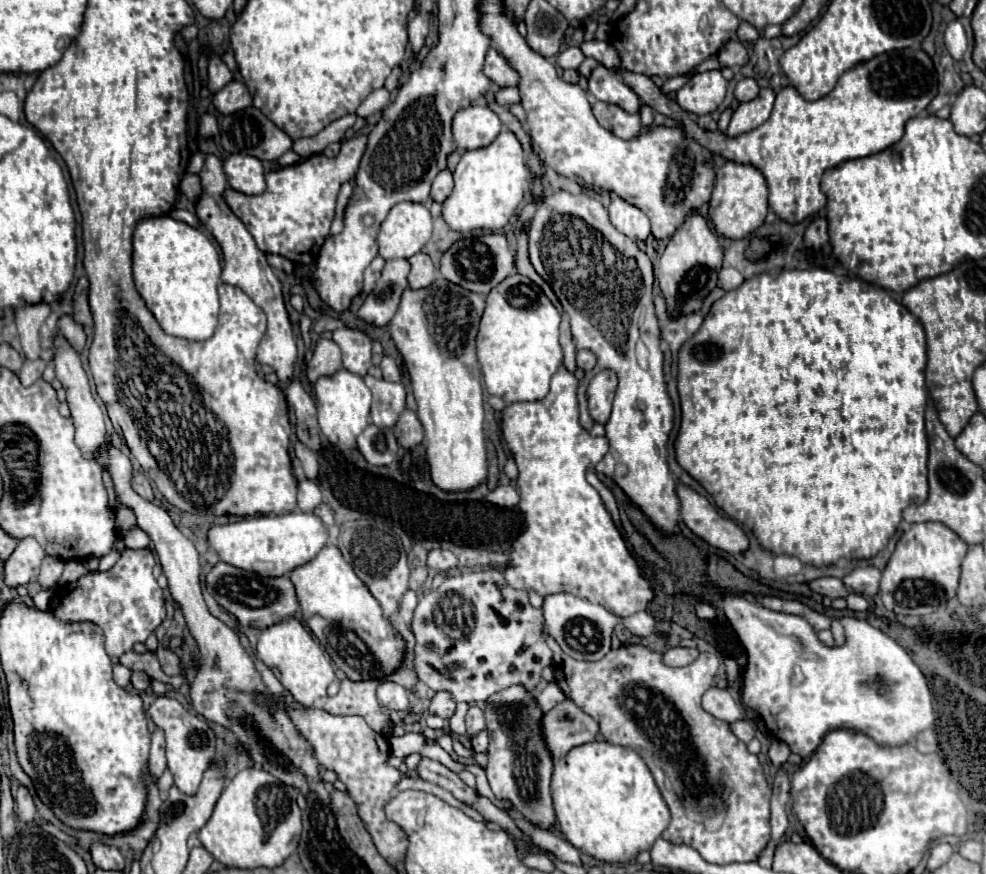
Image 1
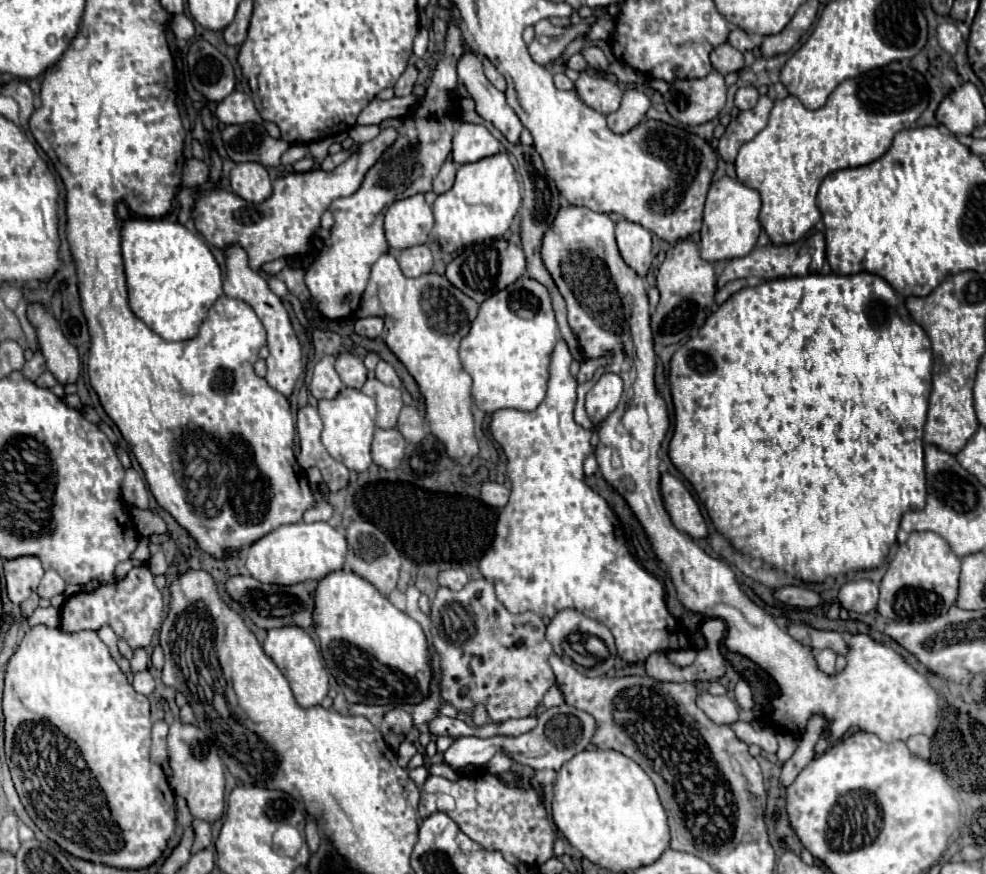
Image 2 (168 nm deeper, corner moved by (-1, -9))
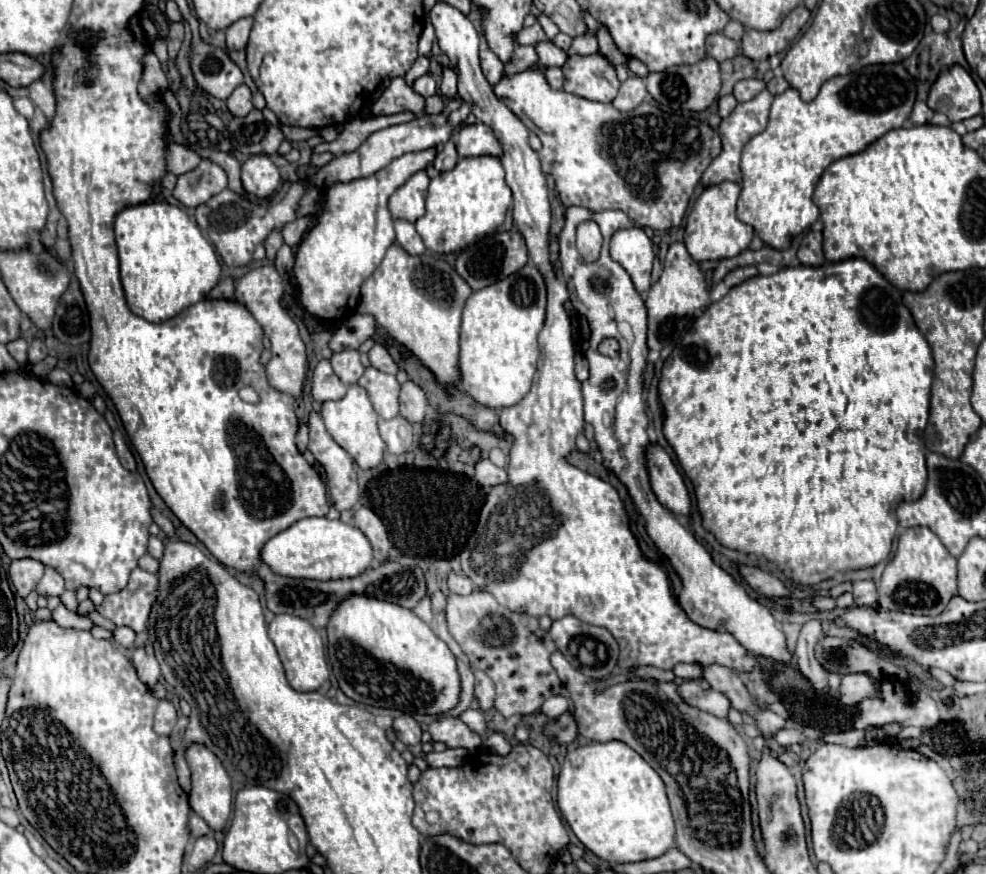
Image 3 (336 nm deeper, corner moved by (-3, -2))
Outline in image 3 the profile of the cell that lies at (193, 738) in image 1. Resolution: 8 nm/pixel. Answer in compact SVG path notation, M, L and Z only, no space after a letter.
M191 744L185 750L185 760L191 768L191 808L209 824L211 830L221 830L231 814L231 798L233 798L233 788L231 788L231 780L223 768L223 764L219 762L219 758L207 750L207 746L203 744Z

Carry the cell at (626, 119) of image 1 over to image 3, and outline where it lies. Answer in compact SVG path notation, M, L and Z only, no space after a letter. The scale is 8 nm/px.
M631 74L619 88L617 98L613 100L613 106L617 110L633 110L635 106L639 106L643 102L643 98L647 96L647 88L645 88L645 78L639 78L635 74Z

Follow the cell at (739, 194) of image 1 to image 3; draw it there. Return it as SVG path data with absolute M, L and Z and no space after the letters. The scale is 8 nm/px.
M721 182L721 184L713 184L713 186L705 188L705 192L695 200L693 210L687 218L687 226L685 226L685 246L697 262L733 258L749 248L751 238L755 236L755 230L753 230L753 226L749 226L737 218L739 194L741 194L739 184Z

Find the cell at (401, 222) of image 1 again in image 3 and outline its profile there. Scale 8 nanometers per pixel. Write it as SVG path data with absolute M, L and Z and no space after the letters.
M425 170L413 174L401 188L393 192L389 198L389 212L393 220L417 222L425 214L425 198L427 198L429 178Z

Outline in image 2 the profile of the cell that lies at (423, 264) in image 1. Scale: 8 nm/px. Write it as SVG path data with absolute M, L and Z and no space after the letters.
M429 243L397 251L395 257L399 261L401 271L407 277L419 277L421 273L429 273L431 267L433 267L433 257L431 257L431 251L429 251Z

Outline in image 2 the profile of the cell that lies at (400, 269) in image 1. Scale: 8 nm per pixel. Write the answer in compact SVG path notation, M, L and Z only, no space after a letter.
M367 317L367 319L357 319L355 321L355 333L361 337L375 339L383 333L383 321L381 317Z

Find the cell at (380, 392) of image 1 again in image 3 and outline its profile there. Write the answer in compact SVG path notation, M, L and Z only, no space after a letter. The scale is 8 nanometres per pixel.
M367 368L359 378L359 386L363 386L373 402L373 408L381 418L395 418L399 414L399 382L393 374L379 372L375 368Z

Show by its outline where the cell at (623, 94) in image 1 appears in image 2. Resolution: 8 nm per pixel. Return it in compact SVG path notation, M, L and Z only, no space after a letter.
M587 71L579 73L579 79L575 81L575 91L585 105L589 105L591 109L603 115L613 113L613 109L621 105L621 97L623 97L623 89L619 85L607 81L601 75L591 77Z

